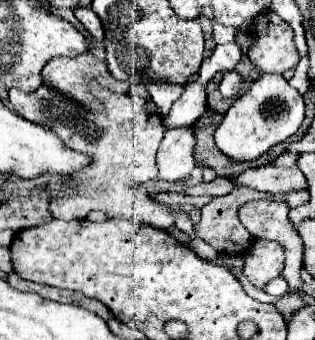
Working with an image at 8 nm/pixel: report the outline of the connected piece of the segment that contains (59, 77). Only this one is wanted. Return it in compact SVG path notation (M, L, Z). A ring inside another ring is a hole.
M81 55L75 59L57 57L45 65L41 71L43 83L55 89L57 93L69 97L75 103L85 103L89 109L99 111L99 101L91 97L87 81L93 77L101 87L109 89L111 93L127 93L131 85L127 81L117 81L111 77L105 61L97 59L95 55Z

